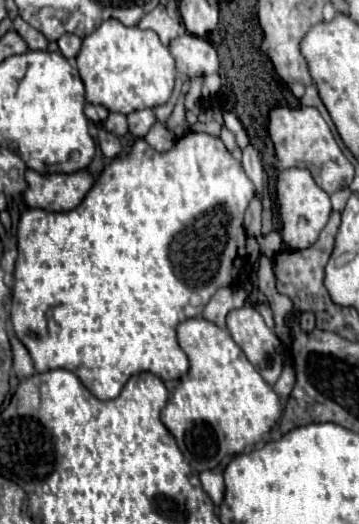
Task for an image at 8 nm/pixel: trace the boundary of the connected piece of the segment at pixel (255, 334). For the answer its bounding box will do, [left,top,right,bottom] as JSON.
[227,305,283,385]

